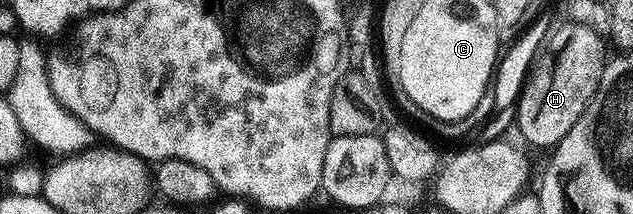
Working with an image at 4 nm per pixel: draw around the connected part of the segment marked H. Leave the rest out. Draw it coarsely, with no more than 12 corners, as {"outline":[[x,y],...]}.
{"outline":[[556,23],[517,101],[519,132],[554,149],[599,89],[604,37]]}

